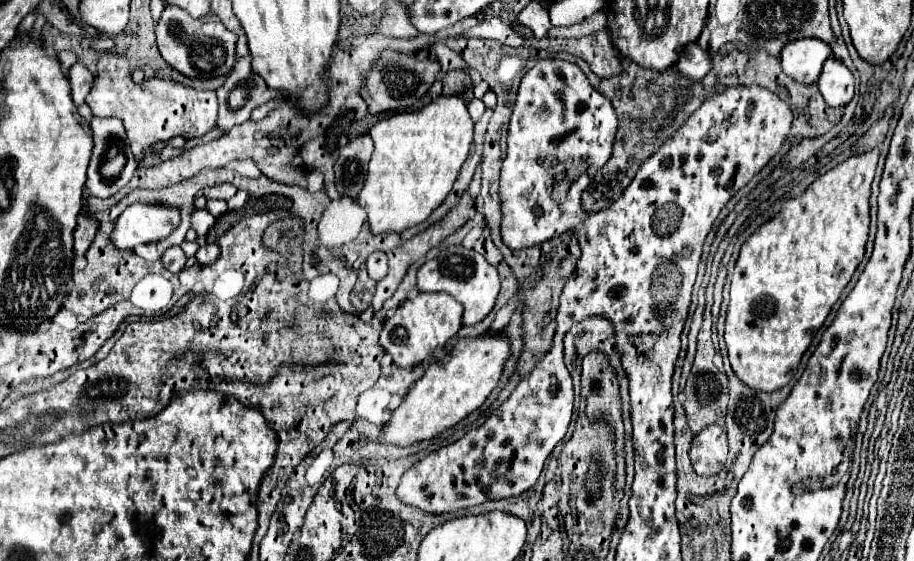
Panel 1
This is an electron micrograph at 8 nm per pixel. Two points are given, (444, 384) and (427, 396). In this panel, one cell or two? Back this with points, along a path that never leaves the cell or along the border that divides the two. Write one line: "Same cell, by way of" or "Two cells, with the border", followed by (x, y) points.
Same cell, by way of (436, 392)

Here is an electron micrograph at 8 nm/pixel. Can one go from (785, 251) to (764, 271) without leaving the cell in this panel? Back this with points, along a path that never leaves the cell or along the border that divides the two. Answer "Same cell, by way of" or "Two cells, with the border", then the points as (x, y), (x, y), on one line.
Same cell, by way of (771, 259)

